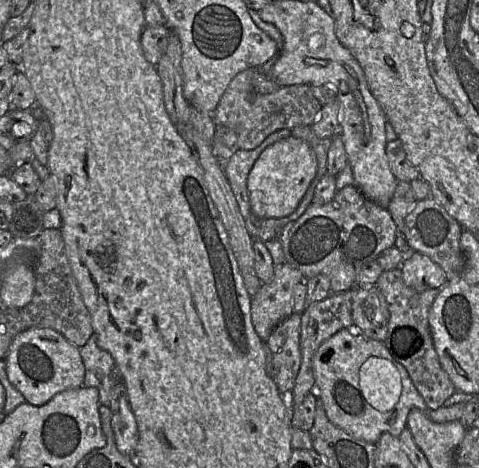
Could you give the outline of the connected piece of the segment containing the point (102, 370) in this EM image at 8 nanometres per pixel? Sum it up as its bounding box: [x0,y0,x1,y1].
[79,333,120,407]

